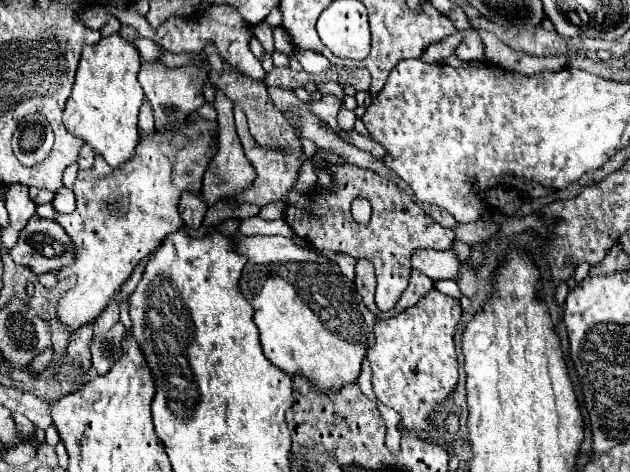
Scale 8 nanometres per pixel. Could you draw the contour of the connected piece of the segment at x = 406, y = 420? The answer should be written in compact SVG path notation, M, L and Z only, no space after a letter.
M431 290L417 306L403 310L399 316L375 322L375 346L367 350L371 364L371 384L375 398L401 416L405 430L419 434L425 442L439 444L433 416L439 414L445 400L455 392L459 364L455 354L455 326L461 320L457 298Z

